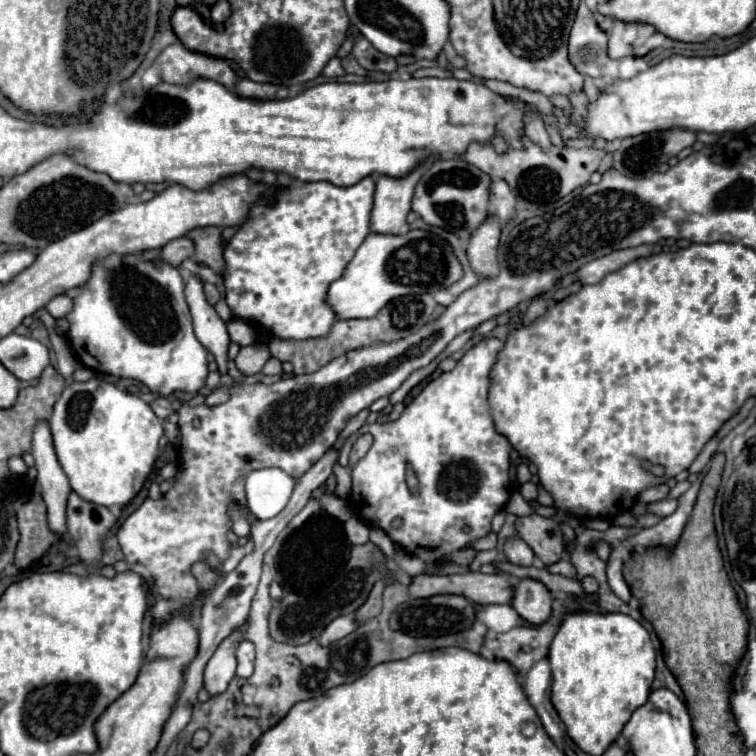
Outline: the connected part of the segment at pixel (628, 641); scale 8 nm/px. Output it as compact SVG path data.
M568 613L552 639L548 661L552 667L552 703L574 743L590 755L602 755L622 733L622 725L638 705L646 703L654 679L654 647L648 631L624 613Z

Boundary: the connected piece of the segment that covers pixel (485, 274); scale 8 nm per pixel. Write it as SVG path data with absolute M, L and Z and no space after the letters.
M488 217L470 237L468 261L480 279L490 279L498 275L498 261L496 261L498 241L500 241L500 227L496 223L496 217Z

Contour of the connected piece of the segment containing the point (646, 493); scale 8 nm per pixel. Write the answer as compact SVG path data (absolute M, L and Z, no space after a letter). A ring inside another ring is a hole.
M662 483L662 485L656 485L656 487L650 487L650 489L644 489L642 493L640 493L640 501L642 503L654 503L654 501L660 501L660 499L664 499L666 495L668 495L668 485L666 483Z

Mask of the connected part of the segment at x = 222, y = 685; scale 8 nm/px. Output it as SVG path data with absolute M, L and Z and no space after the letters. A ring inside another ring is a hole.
M244 627L234 631L228 639L224 639L218 649L214 651L212 659L206 665L204 671L204 689L208 691L210 697L216 697L228 689L228 683L236 675L236 657L234 651L240 643L240 633Z

